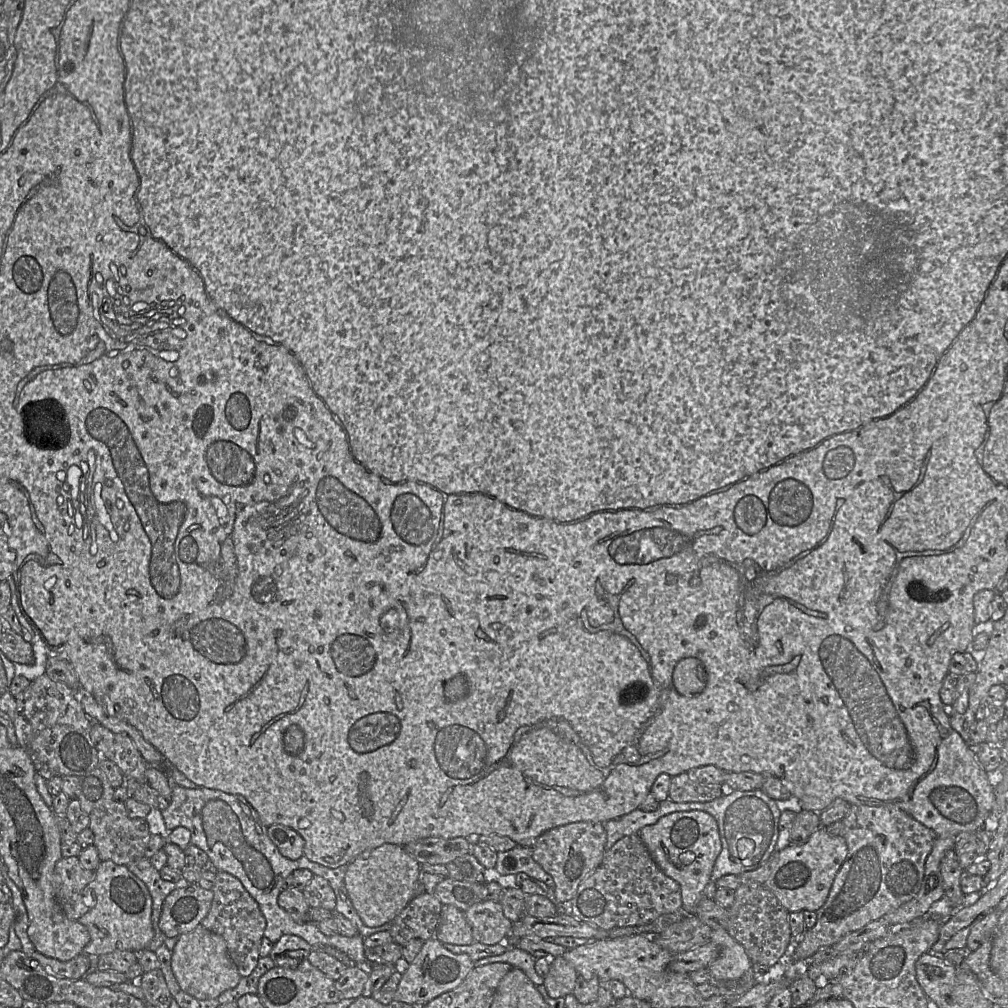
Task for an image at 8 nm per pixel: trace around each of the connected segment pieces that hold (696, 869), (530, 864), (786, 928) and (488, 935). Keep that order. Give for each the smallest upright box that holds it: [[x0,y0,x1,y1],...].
[[638,810,722,914],[491,846,554,889],[726,884,792,975],[464,900,513,945]]

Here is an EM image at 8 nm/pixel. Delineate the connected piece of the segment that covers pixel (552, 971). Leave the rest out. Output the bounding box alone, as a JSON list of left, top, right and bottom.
[544,956,577,998]

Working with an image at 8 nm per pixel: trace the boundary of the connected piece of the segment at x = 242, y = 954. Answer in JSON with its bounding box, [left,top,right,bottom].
[200,871,266,977]

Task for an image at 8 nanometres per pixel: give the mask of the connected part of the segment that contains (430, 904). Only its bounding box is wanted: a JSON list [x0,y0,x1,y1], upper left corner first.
[391,893,442,947]

